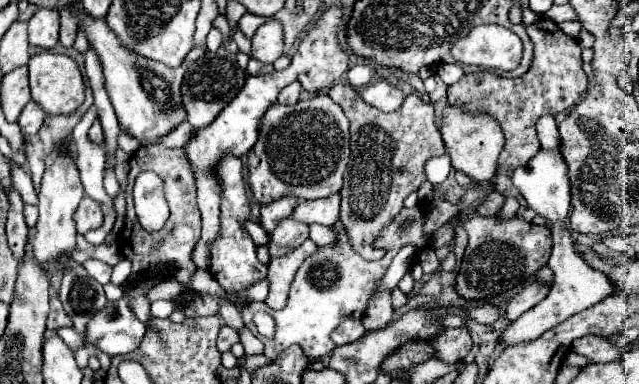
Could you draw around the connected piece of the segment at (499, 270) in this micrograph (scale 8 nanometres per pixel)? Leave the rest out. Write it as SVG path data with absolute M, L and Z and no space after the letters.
M473 216L465 222L469 232L469 246L465 250L459 274L457 294L471 300L493 298L517 284L527 282L539 268L543 268L551 254L549 226L535 226L519 216L501 220L499 216Z

